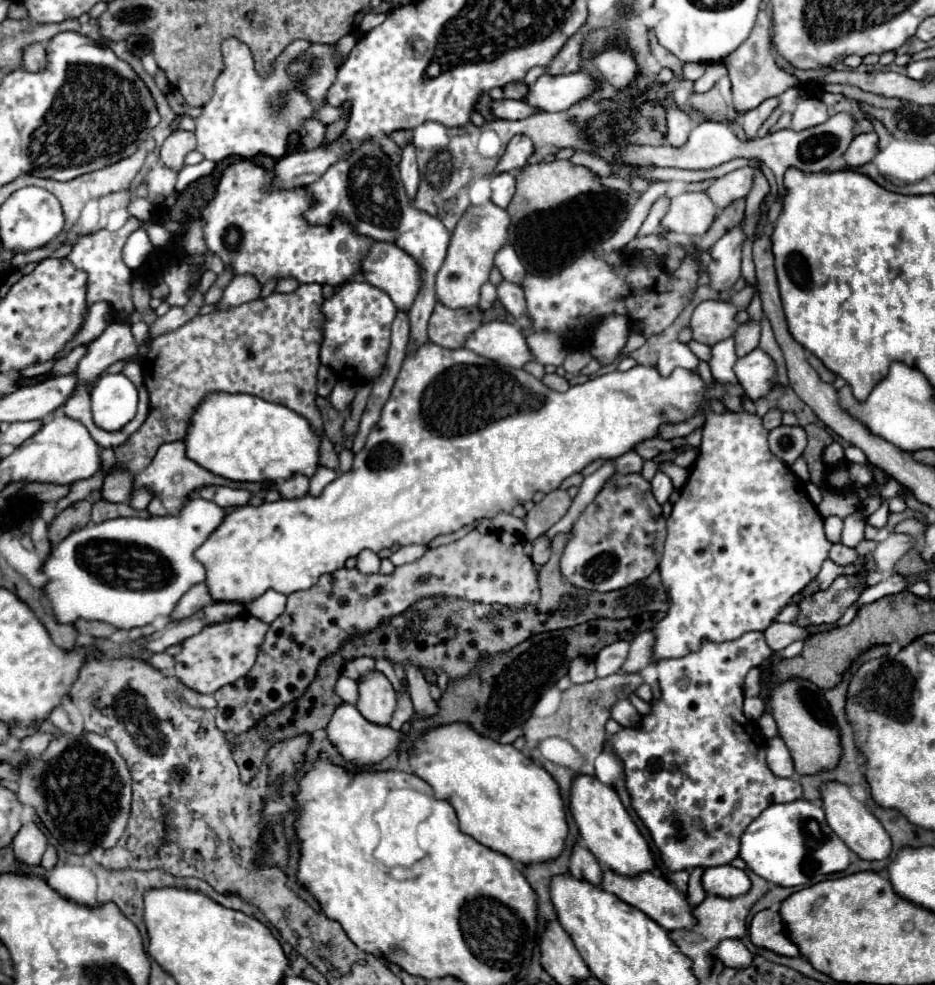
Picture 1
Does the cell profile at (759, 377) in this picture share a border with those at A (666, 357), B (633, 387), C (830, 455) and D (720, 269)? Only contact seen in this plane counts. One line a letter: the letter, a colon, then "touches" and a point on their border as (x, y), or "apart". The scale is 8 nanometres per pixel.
A: apart
B: touches (742, 388)
C: apart
D: apart

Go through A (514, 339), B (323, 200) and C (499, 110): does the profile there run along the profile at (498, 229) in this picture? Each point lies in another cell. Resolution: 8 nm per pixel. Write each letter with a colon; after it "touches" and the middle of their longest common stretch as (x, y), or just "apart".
A: apart
B: touches (440, 267)
C: apart

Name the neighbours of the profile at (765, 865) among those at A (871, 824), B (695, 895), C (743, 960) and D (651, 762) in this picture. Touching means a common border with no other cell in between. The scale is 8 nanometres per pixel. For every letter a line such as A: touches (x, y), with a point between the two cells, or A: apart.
A: touches (834, 830)
B: apart
C: apart
D: touches (759, 815)

